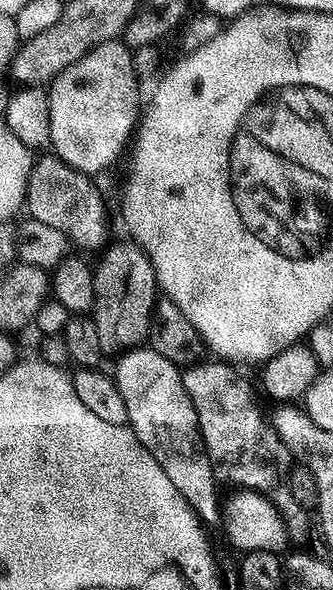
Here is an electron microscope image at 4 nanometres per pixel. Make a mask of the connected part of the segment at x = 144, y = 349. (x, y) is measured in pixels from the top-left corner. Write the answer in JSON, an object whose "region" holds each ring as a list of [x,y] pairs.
{"region":[[[142,346],[130,348],[118,356],[118,363],[113,370],[113,378],[118,387],[118,392],[124,398],[128,426],[134,435],[162,465],[165,475],[173,482],[177,491],[181,493],[189,505],[197,513],[202,522],[209,527],[218,526],[222,522],[221,499],[217,497],[219,486],[215,468],[204,449],[203,439],[200,436],[197,413],[193,408],[192,399],[185,391],[182,370],[175,363],[169,361],[155,351],[153,347]]]}

